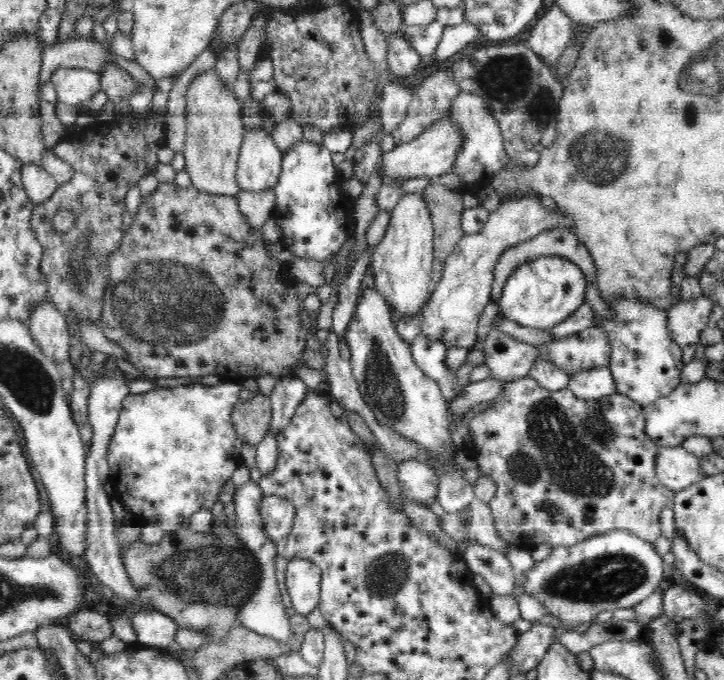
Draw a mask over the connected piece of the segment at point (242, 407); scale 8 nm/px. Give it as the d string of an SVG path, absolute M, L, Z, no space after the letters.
M260 392L253 398L236 402L232 410L232 426L240 441L256 446L267 436L271 416L270 397Z

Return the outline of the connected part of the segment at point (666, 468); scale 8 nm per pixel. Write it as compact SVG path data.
M682 447L659 448L655 472L658 481L675 494L707 476L698 456Z

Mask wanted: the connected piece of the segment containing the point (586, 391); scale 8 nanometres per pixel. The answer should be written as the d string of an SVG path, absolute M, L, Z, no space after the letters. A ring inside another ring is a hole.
M610 367L584 369L569 375L568 390L579 399L599 399L617 392Z

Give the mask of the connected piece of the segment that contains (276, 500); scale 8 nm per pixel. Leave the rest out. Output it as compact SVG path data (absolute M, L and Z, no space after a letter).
M265 495L260 504L262 529L273 541L279 541L294 528L295 507L292 502L278 496Z

